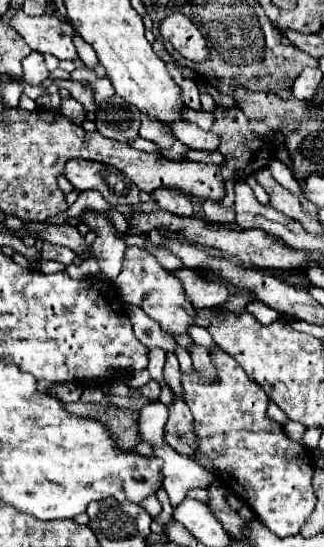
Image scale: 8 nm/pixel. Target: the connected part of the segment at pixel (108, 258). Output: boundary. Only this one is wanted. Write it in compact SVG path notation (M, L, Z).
M85 213L83 223L93 231L97 237L91 245L95 259L99 261L99 277L107 281L115 281L115 277L121 271L123 265L123 253L125 253L125 243L117 237L117 229L111 223L111 219L103 213Z

